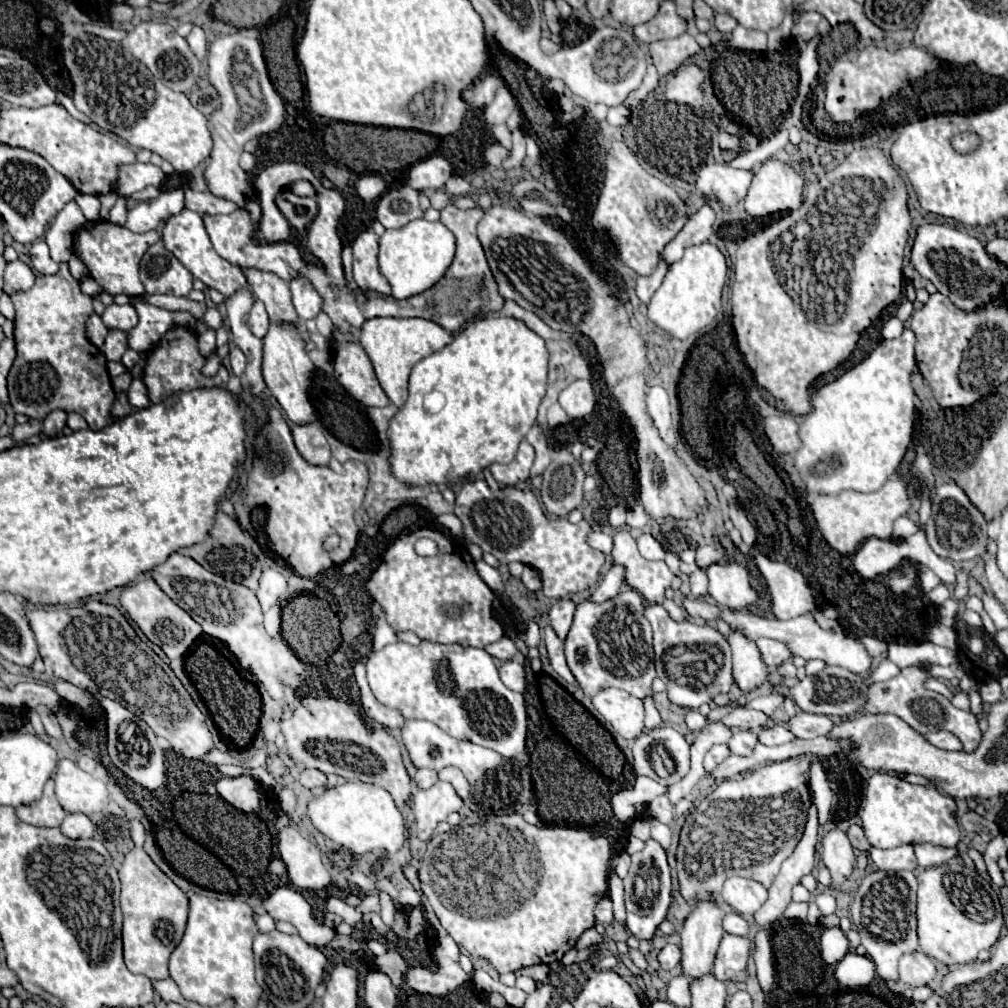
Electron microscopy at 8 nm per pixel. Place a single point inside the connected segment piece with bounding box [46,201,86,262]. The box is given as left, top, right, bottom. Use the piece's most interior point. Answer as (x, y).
(59, 237)

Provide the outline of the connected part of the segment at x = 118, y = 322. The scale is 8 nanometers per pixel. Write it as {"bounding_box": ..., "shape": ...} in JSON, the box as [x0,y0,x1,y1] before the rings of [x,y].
{"bounding_box":[102,304,138,332],"shape":[[[110,304],[102,314],[102,322],[106,324],[106,328],[118,328],[128,332],[138,324],[138,314],[130,304],[124,304],[124,306]]]}

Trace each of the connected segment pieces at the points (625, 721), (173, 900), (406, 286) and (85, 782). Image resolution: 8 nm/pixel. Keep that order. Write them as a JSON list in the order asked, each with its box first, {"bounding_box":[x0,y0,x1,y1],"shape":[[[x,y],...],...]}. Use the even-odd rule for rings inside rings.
[{"bounding_box":[592,688,644,738],"shape":[[[604,688],[592,698],[594,708],[624,738],[636,738],[644,730],[644,704],[620,688]]]},{"bounding_box":[118,848,188,980],"shape":[[[132,848],[118,870],[122,882],[120,906],[124,914],[122,942],[124,962],[130,972],[148,976],[150,980],[168,978],[168,958],[182,940],[188,920],[186,894],[150,860],[142,848]]]},{"bounding_box":[378,218,456,300],"shape":[[[424,218],[412,220],[402,228],[386,230],[380,236],[378,268],[392,288],[392,298],[404,300],[434,286],[454,260],[456,240],[442,222],[428,222]]]},{"bounding_box":[54,760,108,816],"shape":[[[60,760],[54,776],[56,798],[66,812],[80,812],[92,816],[102,812],[108,804],[108,790],[104,780],[78,768],[72,760]]]}]

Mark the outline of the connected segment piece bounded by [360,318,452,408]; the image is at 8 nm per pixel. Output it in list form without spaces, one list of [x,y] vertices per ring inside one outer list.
[[[370,318],[364,322],[360,336],[360,344],[374,364],[374,372],[382,390],[398,408],[406,402],[406,384],[410,368],[418,360],[442,350],[446,344],[450,344],[450,340],[452,334],[448,330],[424,318]]]

